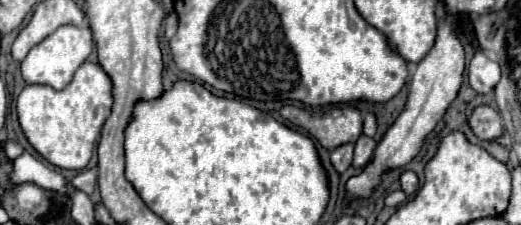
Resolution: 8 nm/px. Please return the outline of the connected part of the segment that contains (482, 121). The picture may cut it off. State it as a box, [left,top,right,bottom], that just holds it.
[467,105,503,141]

